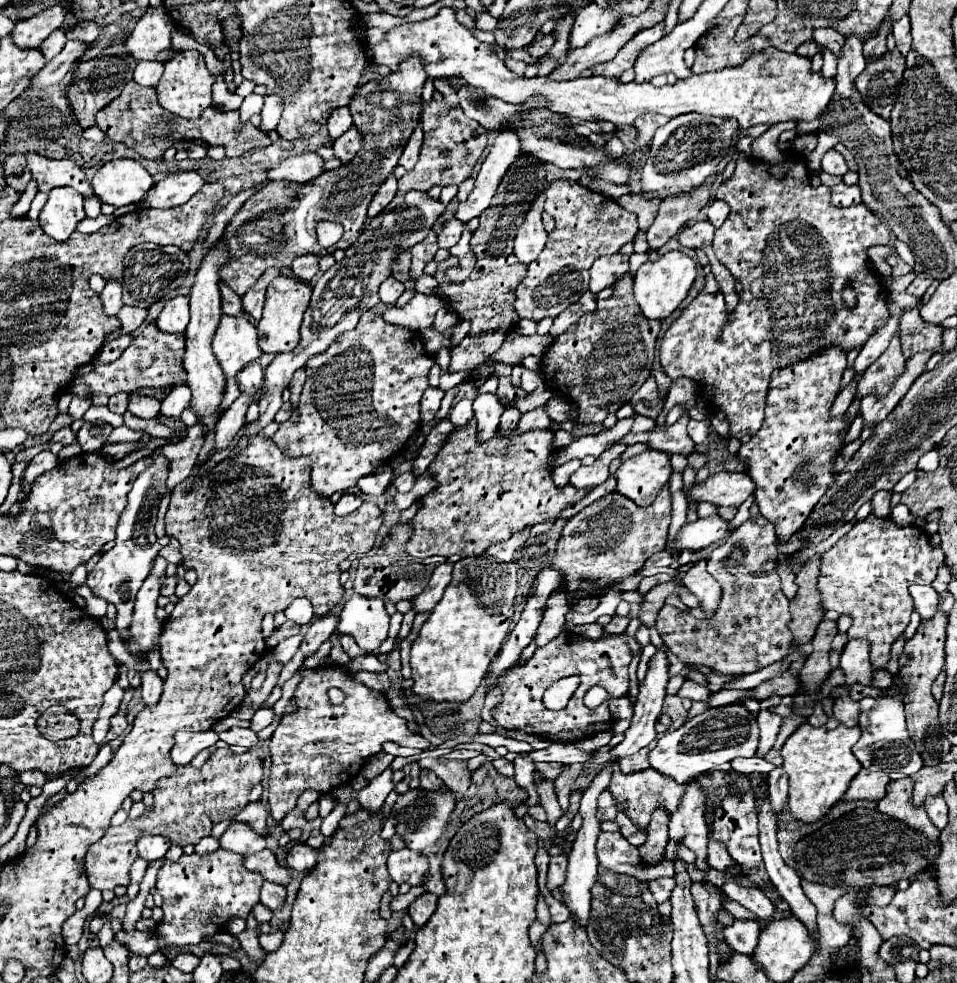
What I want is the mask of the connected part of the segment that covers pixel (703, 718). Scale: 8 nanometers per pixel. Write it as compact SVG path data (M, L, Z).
M728 704L720 708L708 708L704 714L694 716L690 722L674 732L666 732L658 738L656 746L648 752L650 768L672 778L678 784L686 784L690 778L704 774L710 768L730 762L736 756L754 756L758 750L758 722L742 704Z

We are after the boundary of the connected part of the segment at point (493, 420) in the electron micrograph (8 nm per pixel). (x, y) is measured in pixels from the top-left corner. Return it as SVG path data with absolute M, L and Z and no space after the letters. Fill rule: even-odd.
M480 394L474 400L474 418L478 422L478 442L490 440L498 432L498 420L504 412L504 406L494 394Z

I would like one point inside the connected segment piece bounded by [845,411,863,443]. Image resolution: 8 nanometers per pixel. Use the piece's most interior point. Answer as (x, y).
(856, 426)

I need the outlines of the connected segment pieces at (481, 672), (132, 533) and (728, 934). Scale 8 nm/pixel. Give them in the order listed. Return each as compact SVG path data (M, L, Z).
M530 526L516 532L512 538L504 542L492 544L488 550L484 550L484 554L462 558L454 564L450 586L446 588L442 600L436 604L436 608L432 610L430 618L424 622L418 638L412 644L410 666L412 666L412 680L414 680L412 692L416 696L432 702L462 704L476 692L476 688L480 686L480 682L488 672L492 658L500 652L500 646L510 630L510 622L514 618L516 590L518 590L518 568L512 562L512 556L520 546L524 546L528 538L530 538Z
M156 448L152 454L152 464L136 478L130 494L128 494L128 504L118 520L118 528L116 528L116 544L112 550L108 550L96 564L96 568L88 574L86 584L90 586L94 596L104 598L106 602L114 604L118 610L116 616L116 630L120 630L122 640L126 642L128 650L136 656L136 658L144 658L144 650L140 650L140 646L136 646L136 642L132 642L132 632L130 632L130 622L132 622L132 610L134 610L134 600L136 600L136 592L140 590L144 578L150 572L152 560L158 556L160 552L160 544L158 538L154 534L154 524L156 524L156 514L158 514L158 506L160 500L166 492L166 478L168 478L168 460L160 454L160 450Z
M734 920L732 926L724 928L724 940L732 950L750 956L752 950L756 948L760 930L762 930L762 926L754 920L744 920L744 922Z

